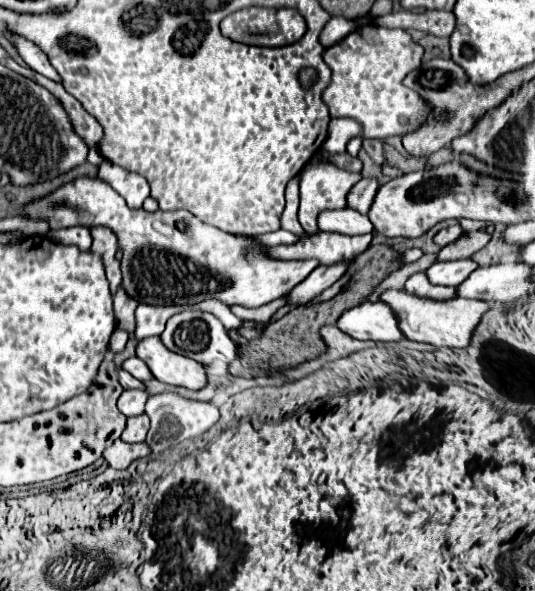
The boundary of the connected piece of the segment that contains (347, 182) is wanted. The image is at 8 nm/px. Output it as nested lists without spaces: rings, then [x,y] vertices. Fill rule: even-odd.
[[[314,156],[306,168],[300,172],[300,204],[298,209],[298,219],[307,234],[314,234],[318,229],[317,218],[322,210],[334,210],[334,208],[344,208],[346,206],[346,194],[350,188],[360,180],[360,174],[346,172],[332,162],[326,162],[322,156]]]

